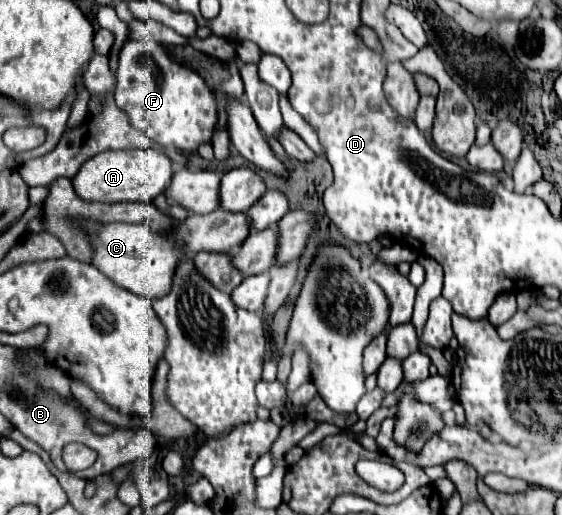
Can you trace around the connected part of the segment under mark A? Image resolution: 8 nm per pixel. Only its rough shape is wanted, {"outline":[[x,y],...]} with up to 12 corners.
{"outline":[[161,150],[101,152],[73,186],[83,200],[153,202],[173,178]]}

